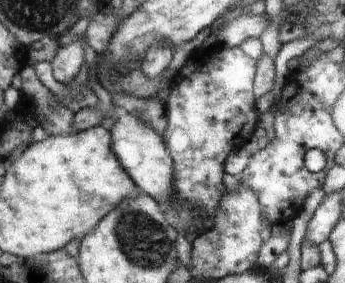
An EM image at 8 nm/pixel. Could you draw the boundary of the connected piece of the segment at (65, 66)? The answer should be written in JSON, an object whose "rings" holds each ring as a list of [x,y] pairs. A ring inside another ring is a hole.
{"rings":[[[83,35],[83,41],[74,41],[67,47],[61,46],[56,53],[51,64],[54,79],[59,83],[68,84],[75,79],[81,66],[85,63],[84,44],[87,43],[87,40],[84,38]]]}

